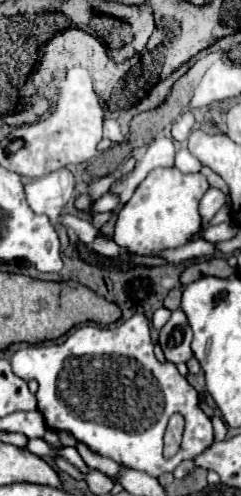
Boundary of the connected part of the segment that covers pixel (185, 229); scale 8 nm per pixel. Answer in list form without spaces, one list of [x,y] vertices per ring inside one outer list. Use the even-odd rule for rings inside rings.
[[[171,167],[171,171],[151,171],[147,179],[137,187],[133,197],[125,203],[117,217],[115,241],[133,253],[155,255],[165,249],[175,249],[189,241],[193,233],[201,227],[199,201],[207,191],[209,183],[201,173],[181,173]]]

